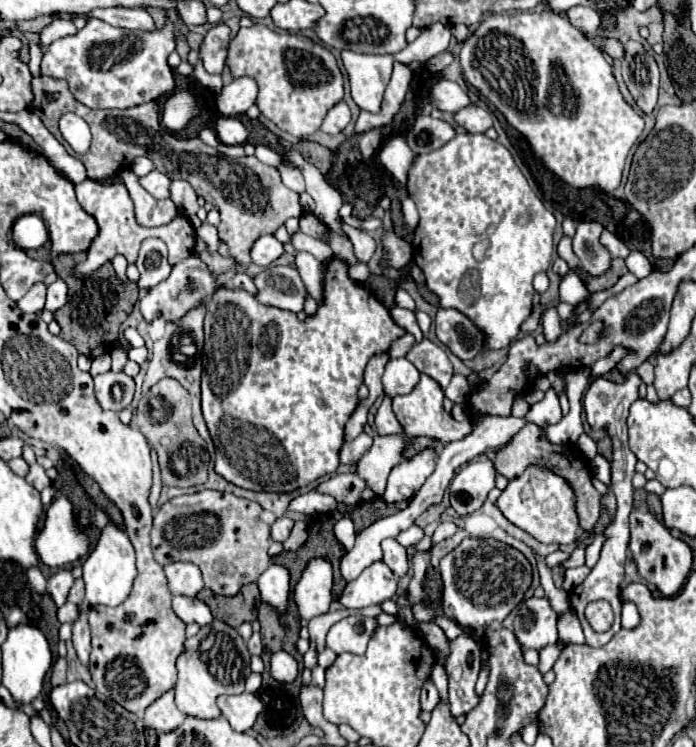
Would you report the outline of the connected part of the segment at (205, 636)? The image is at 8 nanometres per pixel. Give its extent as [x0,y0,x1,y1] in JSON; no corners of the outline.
[175,621,249,719]

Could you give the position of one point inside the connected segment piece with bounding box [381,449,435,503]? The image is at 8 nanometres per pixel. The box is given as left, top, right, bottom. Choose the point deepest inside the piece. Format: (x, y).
(405, 479)

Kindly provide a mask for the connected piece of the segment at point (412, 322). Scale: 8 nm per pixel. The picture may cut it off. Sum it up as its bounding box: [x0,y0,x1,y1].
[391,307,423,341]

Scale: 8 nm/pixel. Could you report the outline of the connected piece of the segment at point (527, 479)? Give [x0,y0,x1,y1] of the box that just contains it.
[497,465,579,545]

